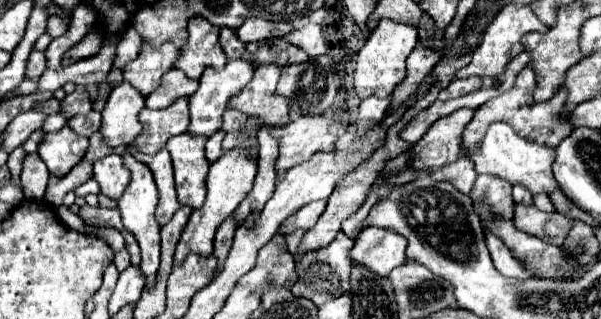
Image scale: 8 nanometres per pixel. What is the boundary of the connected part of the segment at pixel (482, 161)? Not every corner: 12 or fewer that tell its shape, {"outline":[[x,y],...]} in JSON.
{"outline":[[508,123],[490,125],[464,157],[476,173],[556,187],[554,149],[526,141]]}

